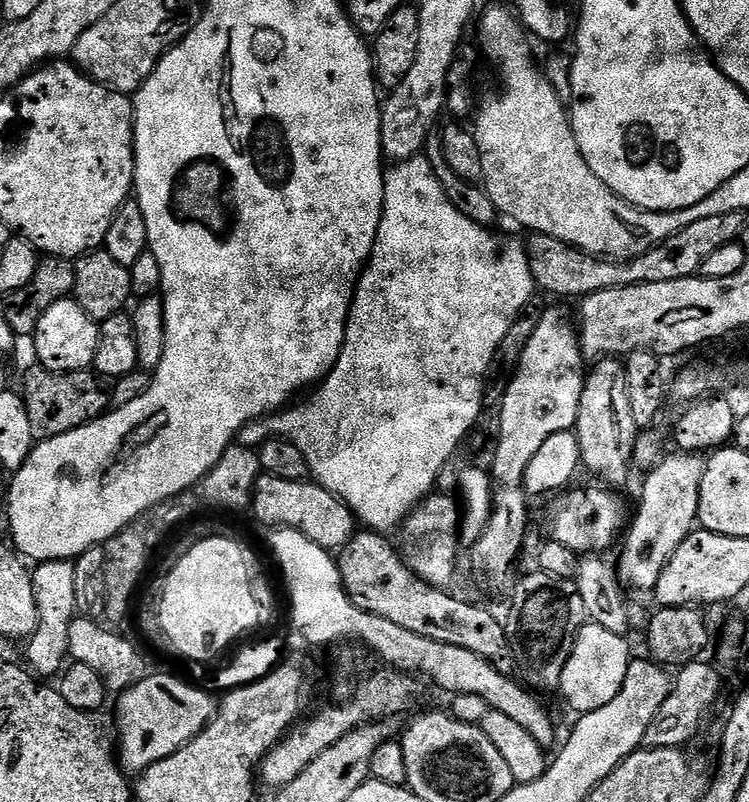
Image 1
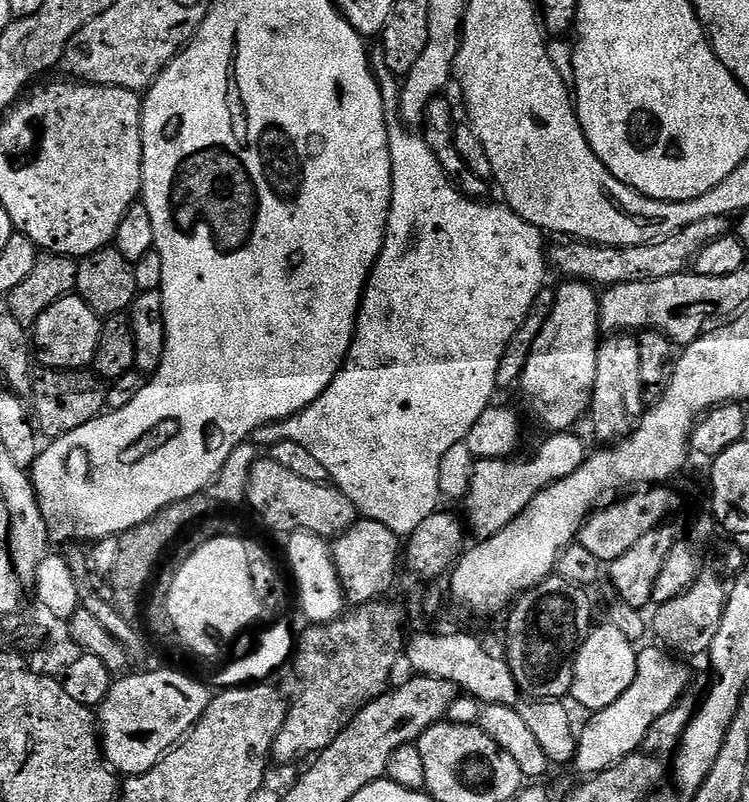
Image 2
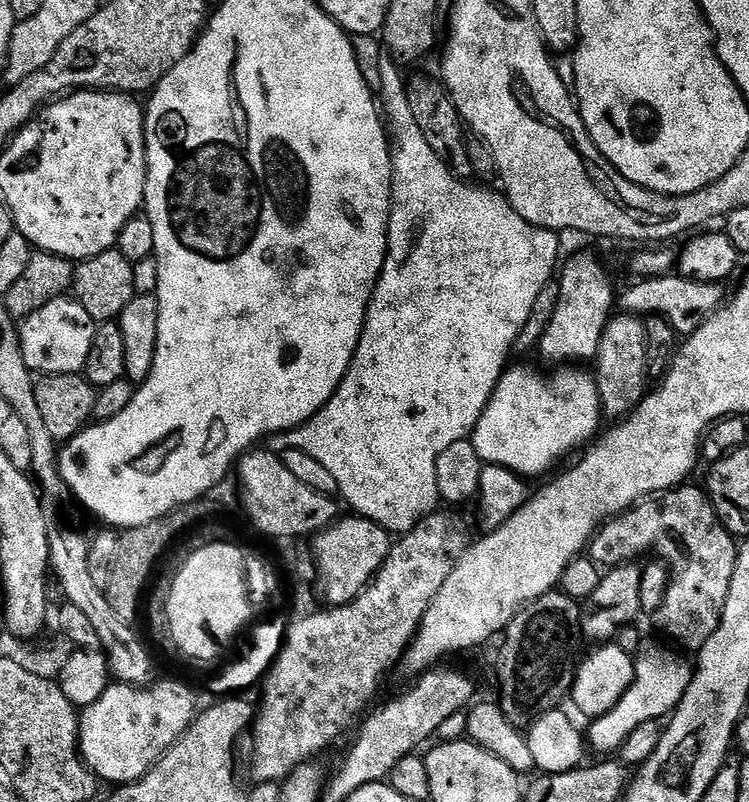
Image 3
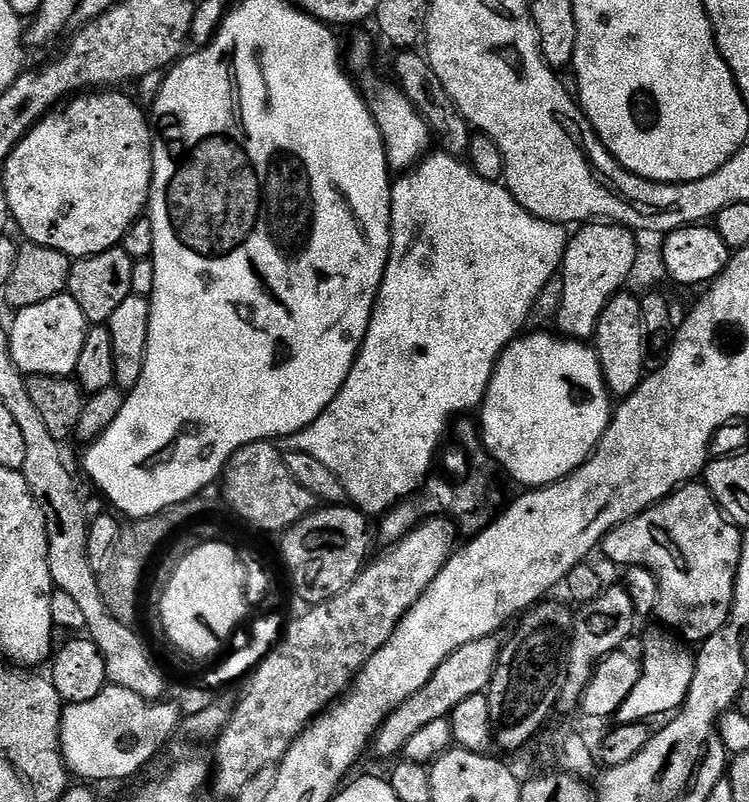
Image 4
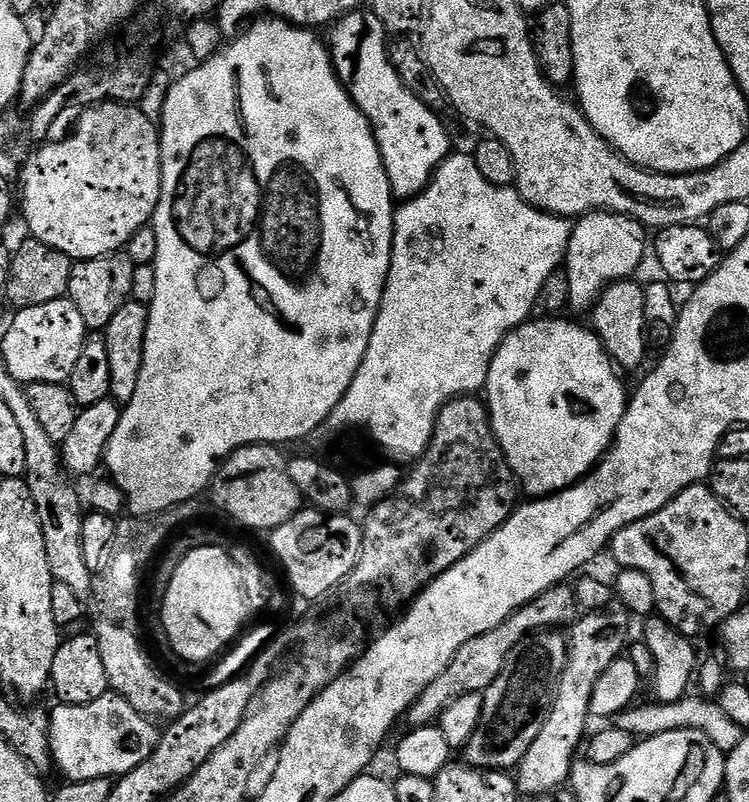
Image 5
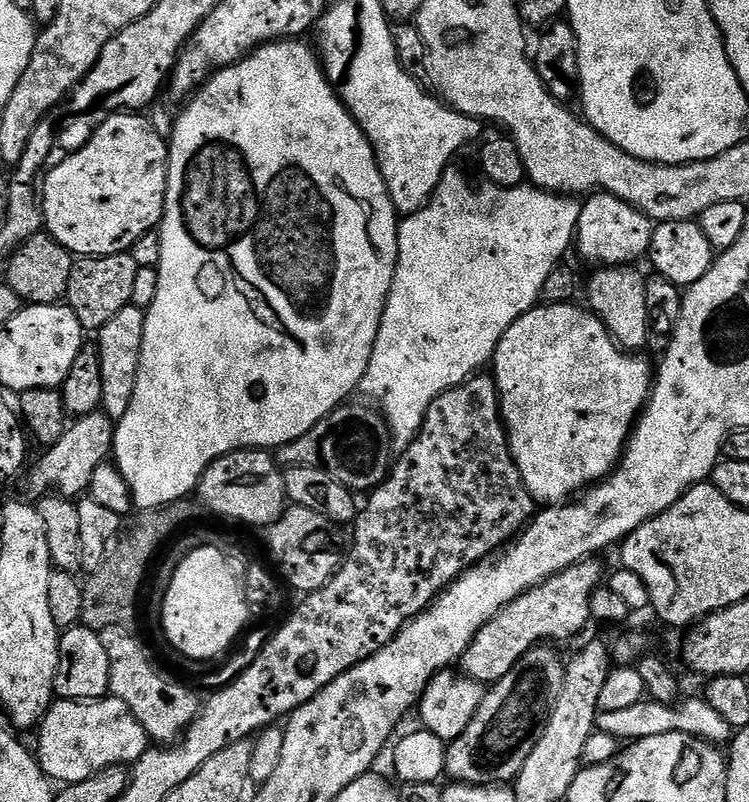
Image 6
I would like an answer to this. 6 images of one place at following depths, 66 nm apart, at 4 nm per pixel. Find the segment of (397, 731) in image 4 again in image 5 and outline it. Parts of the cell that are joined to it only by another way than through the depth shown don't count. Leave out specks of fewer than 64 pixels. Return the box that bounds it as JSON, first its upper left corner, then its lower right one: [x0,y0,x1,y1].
[406,586,578,728]

